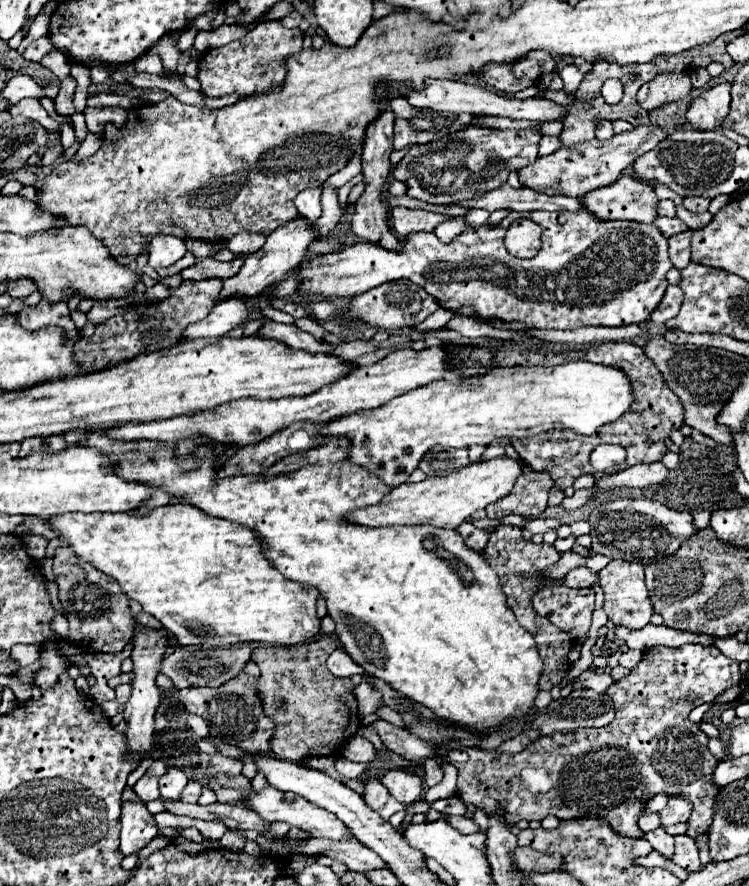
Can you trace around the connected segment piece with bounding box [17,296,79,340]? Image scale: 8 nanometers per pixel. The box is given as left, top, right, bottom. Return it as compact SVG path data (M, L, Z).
M67 298L57 302L57 304L45 304L45 300L41 300L37 306L31 306L31 308L23 308L17 318L19 318L19 324L27 330L37 330L37 328L43 328L43 326L49 326L49 324L55 324L55 326L61 326L67 330L69 338L71 340L77 340L79 338L79 332L69 316L69 308L67 308Z

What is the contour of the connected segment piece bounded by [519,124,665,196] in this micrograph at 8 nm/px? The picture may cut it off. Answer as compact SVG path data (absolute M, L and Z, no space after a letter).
M649 124L649 126L637 126L623 134L615 134L613 138L609 138L605 142L595 138L591 142L583 142L577 146L559 148L557 152L537 158L533 164L521 168L519 180L523 186L533 188L535 192L585 196L585 192L613 184L619 178L619 174L623 174L623 170L635 162L637 156L653 150L657 146L657 142L661 142L663 138L665 138L665 128Z

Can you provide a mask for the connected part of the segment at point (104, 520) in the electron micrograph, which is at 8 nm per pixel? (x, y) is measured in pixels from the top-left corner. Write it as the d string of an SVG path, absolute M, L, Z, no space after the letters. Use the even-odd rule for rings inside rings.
M191 504L157 506L145 516L139 516L137 512L73 512L51 516L45 524L69 544L79 560L89 562L93 568L115 578L121 590L131 600L137 600L145 612L155 616L183 646L193 644L199 648L219 648L239 642L289 646L319 634L319 618L315 614L319 590L283 578L283 574L265 560L257 536L241 524L213 518Z

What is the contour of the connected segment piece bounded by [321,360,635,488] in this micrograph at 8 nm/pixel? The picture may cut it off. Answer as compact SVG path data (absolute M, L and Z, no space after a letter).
M575 360L575 362L559 364L551 368L547 366L491 368L487 374L473 376L473 378L457 378L453 382L437 380L427 386L405 392L379 408L355 412L351 416L341 416L333 420L327 428L323 428L321 434L325 438L347 436L351 440L349 460L371 468L379 478L383 478L385 484L395 488L407 482L409 474L417 468L423 454L435 444L445 444L451 448L463 448L471 444L487 446L493 440L503 436L531 438L549 430L573 430L575 434L591 436L593 432L597 432L597 428L619 420L631 408L633 400L635 396L633 396L629 378L625 376L625 372L619 372L613 366Z

